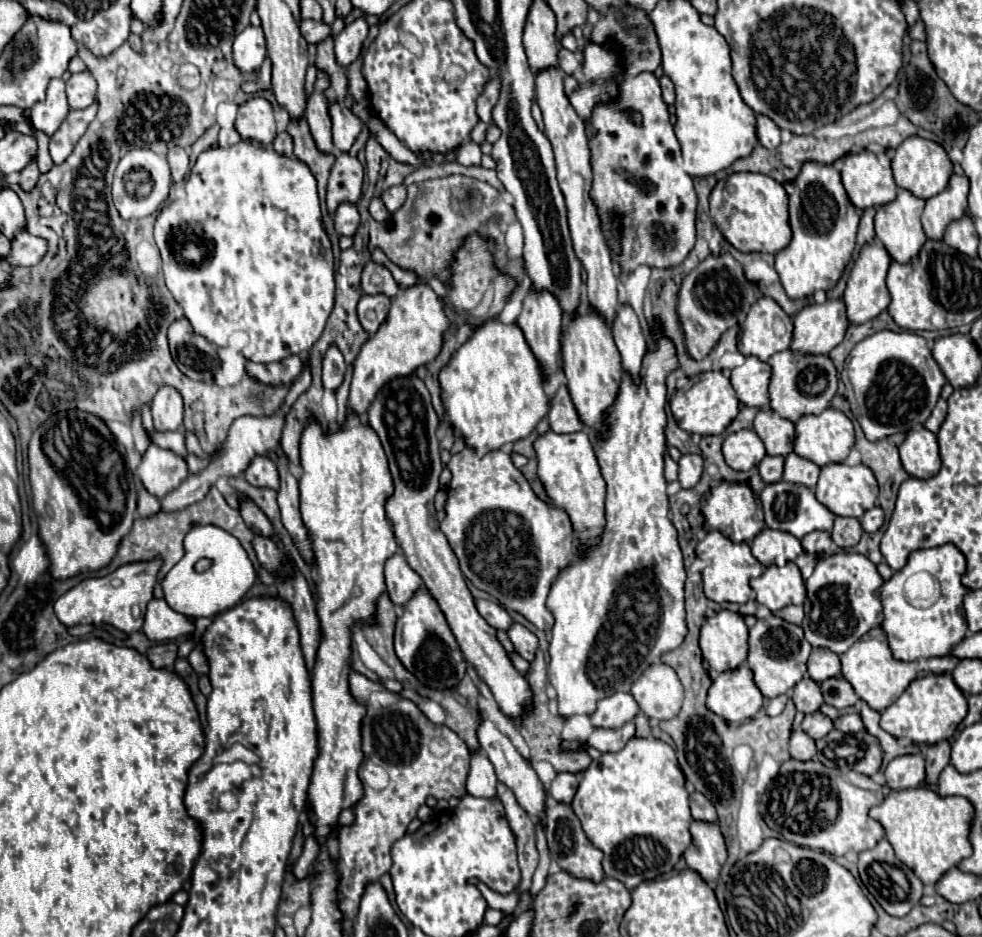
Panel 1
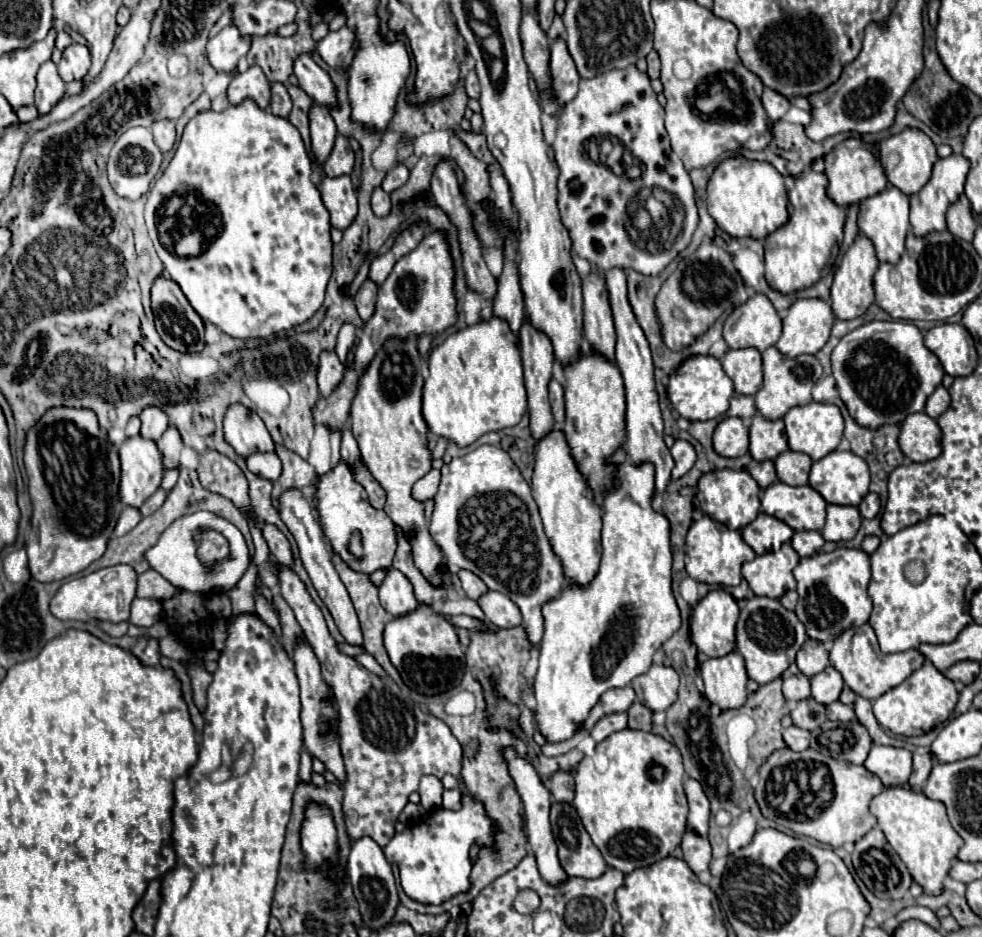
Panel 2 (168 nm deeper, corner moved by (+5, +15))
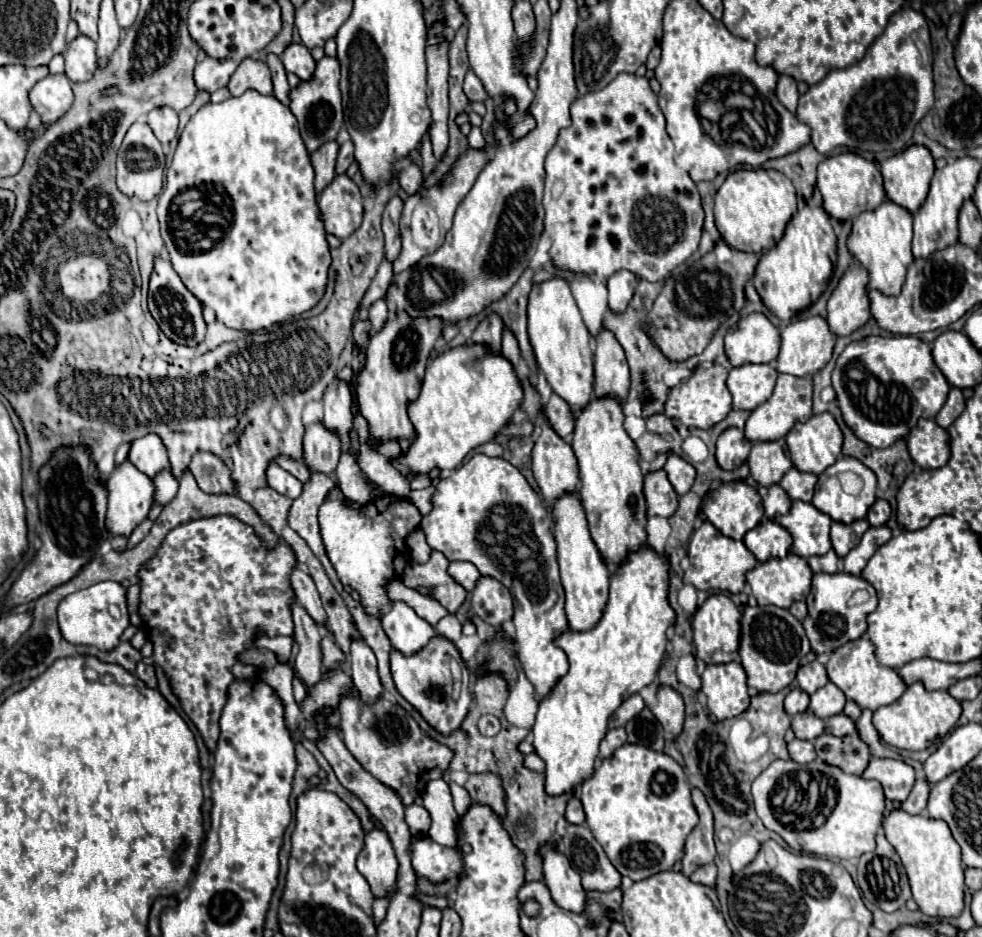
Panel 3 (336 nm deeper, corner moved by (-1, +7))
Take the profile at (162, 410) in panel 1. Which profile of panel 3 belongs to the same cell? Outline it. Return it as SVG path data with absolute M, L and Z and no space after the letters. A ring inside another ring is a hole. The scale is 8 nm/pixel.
M147 434L139 440L133 440L127 460L131 460L131 464L135 464L139 472L143 472L145 476L151 476L151 480L169 464L165 446L161 438L155 434Z

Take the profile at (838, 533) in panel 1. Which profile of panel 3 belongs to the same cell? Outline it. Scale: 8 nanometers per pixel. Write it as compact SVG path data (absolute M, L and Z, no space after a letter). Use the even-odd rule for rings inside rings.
M857 520L853 524L833 522L831 524L831 544L833 544L833 550L837 552L837 556L839 558L847 556L847 552L861 542L861 536L865 534L867 528L869 528L867 520Z

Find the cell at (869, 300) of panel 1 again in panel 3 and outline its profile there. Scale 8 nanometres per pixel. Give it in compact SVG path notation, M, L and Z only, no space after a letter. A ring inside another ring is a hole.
M853 262L827 302L827 324L835 336L849 336L871 318L865 286L867 270Z

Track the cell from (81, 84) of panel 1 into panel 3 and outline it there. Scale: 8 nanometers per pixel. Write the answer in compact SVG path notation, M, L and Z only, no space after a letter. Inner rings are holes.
M79 34L73 42L67 44L63 58L65 58L65 76L71 82L85 82L93 76L97 68L95 42L89 36Z

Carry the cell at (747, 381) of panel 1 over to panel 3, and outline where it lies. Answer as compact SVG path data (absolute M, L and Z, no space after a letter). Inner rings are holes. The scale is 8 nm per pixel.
M743 364L743 366L733 368L727 378L727 388L733 396L733 408L735 410L749 410L749 412L755 410L759 404L763 404L773 394L773 386L775 386L777 376L779 376L779 372L769 364Z

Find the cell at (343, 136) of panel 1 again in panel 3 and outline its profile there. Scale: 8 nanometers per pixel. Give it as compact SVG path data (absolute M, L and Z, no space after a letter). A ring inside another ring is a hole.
M291 42L283 54L281 54L283 66L287 72L297 74L299 78L311 78L313 70L315 70L315 60L311 58L311 52L297 42Z

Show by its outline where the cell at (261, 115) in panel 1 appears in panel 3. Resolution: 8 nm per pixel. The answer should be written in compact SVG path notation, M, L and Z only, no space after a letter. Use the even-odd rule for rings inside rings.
M243 58L233 72L229 84L229 92L233 96L241 96L245 90L253 88L261 94L273 94L273 82L271 82L271 72L263 60L253 60L253 58Z

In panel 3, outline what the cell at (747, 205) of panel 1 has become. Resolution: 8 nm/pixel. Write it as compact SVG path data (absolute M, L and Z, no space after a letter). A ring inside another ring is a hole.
M737 170L727 176L715 194L715 224L725 242L743 252L765 252L773 248L787 222L797 210L795 188L787 176L775 170Z

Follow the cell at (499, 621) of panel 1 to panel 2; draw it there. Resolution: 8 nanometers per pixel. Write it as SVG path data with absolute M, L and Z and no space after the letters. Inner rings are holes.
M459 570L459 578L461 578L461 584L463 584L463 590L465 594L471 598L471 600L479 600L489 588L485 588L483 580L477 578L473 572L469 570Z

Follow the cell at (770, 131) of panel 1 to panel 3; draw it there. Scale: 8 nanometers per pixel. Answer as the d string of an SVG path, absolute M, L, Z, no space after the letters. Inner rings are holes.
M781 74L781 76L779 76L779 82L777 82L777 96L779 96L781 104L783 104L789 112L795 112L795 108L797 108L797 98L799 98L795 78Z

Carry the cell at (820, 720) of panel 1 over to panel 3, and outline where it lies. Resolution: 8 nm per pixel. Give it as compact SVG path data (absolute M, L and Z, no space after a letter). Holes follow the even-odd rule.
M809 710L793 716L793 720L791 720L791 730L801 740L815 740L817 736L823 734L823 726L825 726L825 722Z

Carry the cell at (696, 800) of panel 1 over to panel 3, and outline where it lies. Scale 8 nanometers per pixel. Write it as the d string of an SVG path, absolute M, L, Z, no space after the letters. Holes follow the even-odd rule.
M693 788L691 790L693 804L699 812L699 824L695 830L689 834L687 844L685 844L685 856L681 860L683 864L683 874L691 876L695 868L701 868L705 864L711 864L715 858L715 844L713 844L713 814L711 808L703 796L701 790Z

